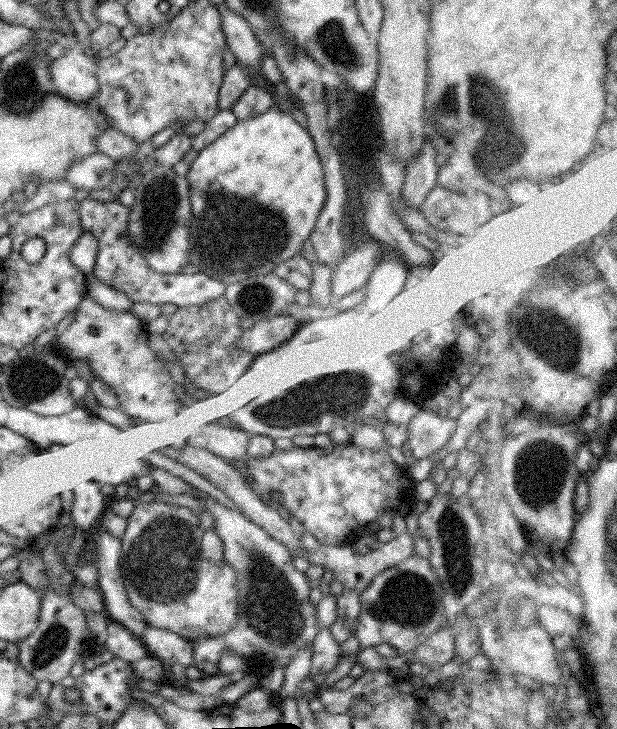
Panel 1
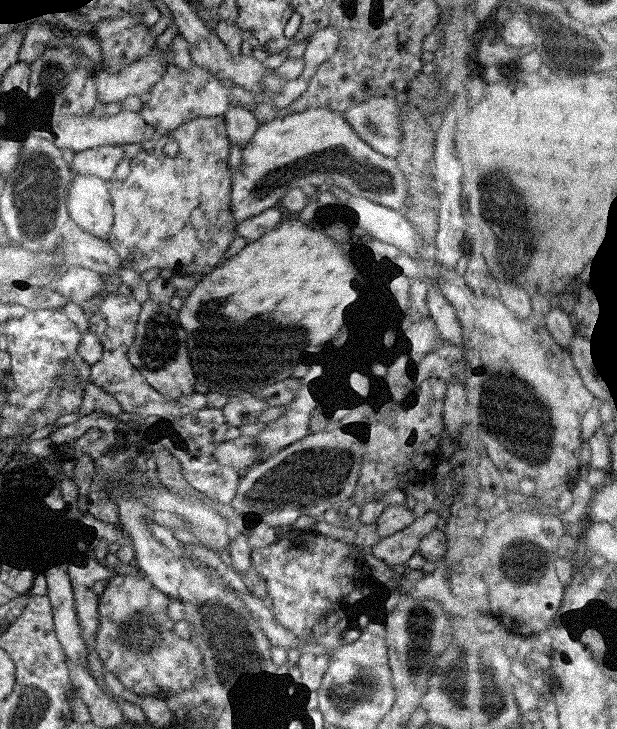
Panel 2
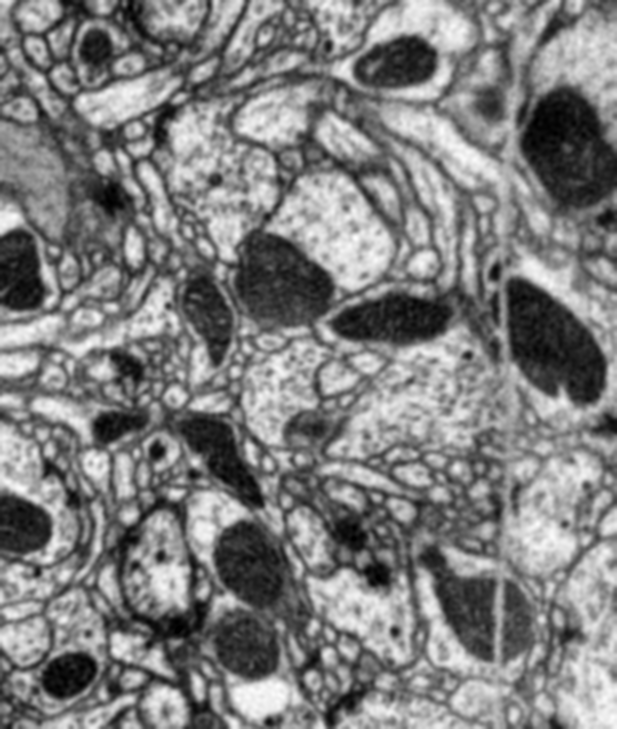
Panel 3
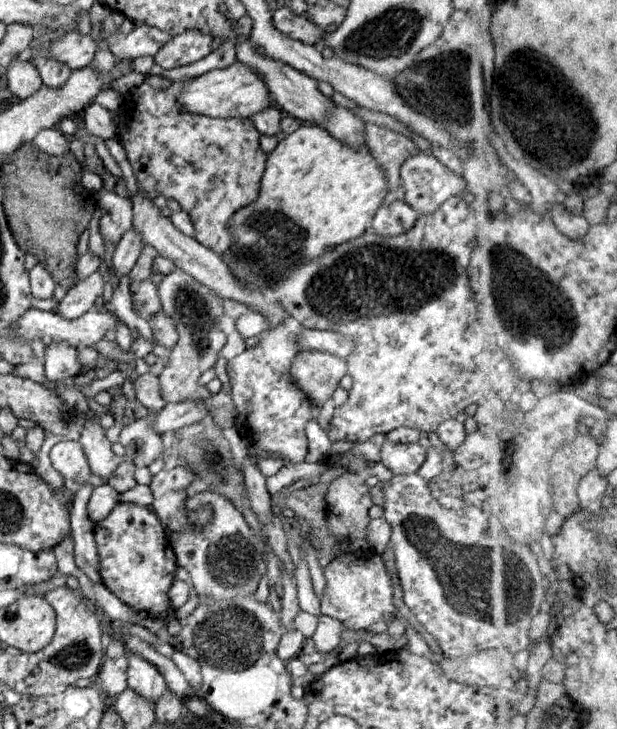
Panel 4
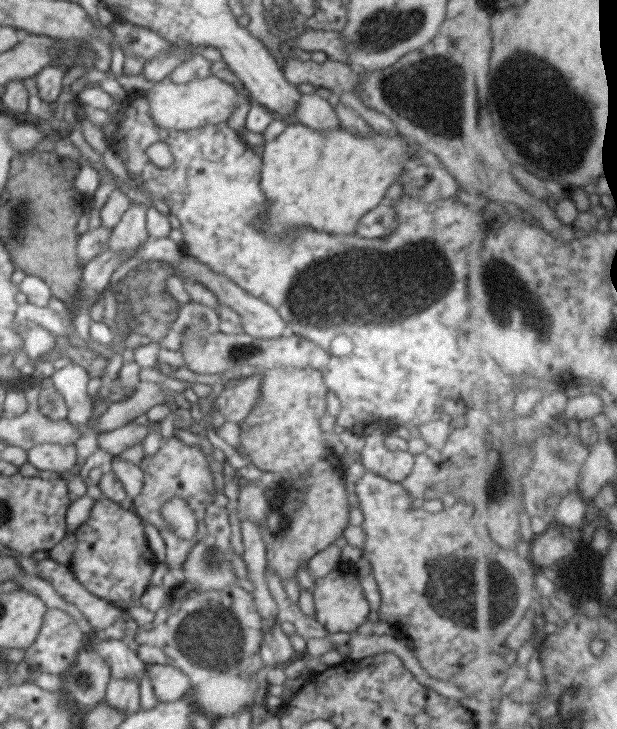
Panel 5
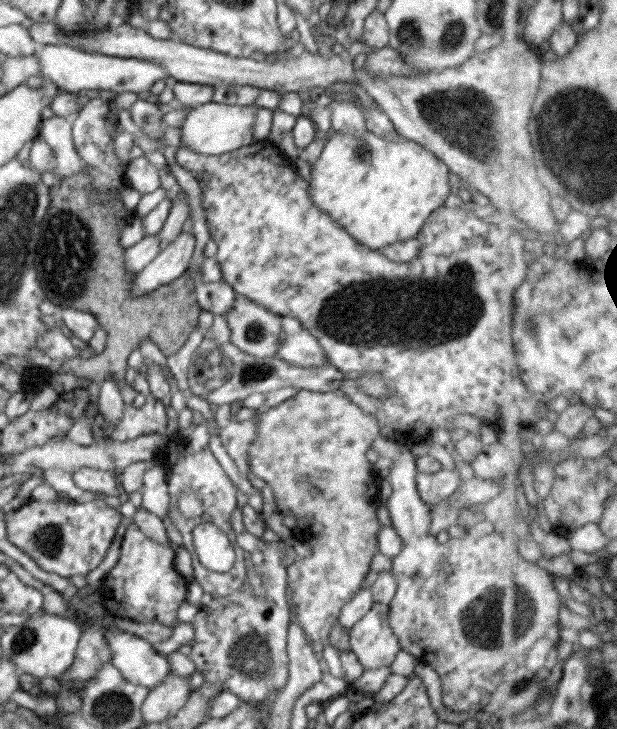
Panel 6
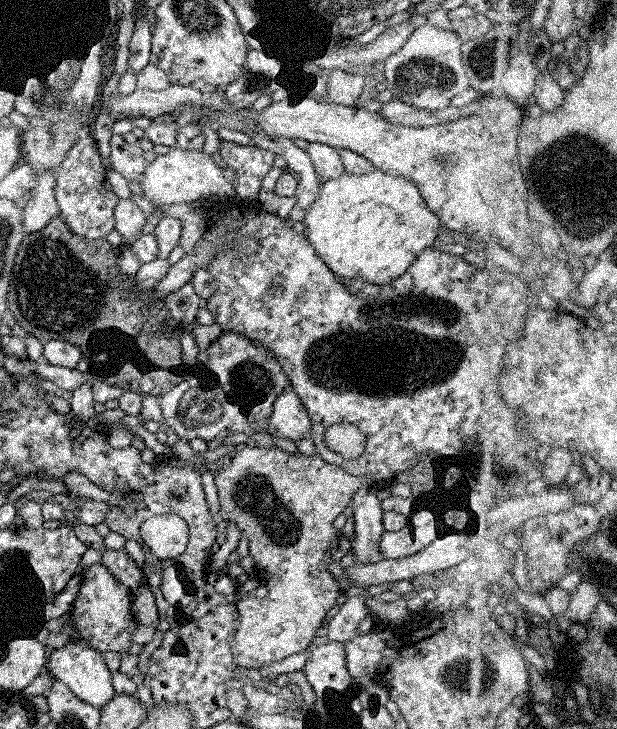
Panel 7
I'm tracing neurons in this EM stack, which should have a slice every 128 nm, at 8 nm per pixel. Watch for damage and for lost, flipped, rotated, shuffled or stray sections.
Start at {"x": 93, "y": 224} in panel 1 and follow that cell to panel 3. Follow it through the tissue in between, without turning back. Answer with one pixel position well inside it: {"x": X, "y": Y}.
{"x": 159, "y": 318}

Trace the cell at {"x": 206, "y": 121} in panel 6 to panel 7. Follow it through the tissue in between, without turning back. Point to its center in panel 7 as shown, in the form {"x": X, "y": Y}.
{"x": 182, "y": 176}

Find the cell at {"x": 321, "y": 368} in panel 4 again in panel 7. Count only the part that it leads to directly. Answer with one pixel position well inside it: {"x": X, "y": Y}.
{"x": 287, "y": 504}

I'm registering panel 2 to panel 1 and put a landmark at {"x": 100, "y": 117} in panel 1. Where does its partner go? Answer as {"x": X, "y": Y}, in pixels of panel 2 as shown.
{"x": 107, "y": 235}

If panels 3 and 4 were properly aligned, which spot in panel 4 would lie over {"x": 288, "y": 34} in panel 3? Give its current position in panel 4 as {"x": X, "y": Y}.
{"x": 264, "y": 3}

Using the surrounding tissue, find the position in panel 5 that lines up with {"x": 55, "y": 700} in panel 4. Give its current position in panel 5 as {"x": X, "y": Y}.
{"x": 38, "y": 699}

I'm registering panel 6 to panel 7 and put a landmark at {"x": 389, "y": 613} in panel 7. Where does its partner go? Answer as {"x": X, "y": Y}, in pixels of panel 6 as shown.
{"x": 424, "y": 568}

